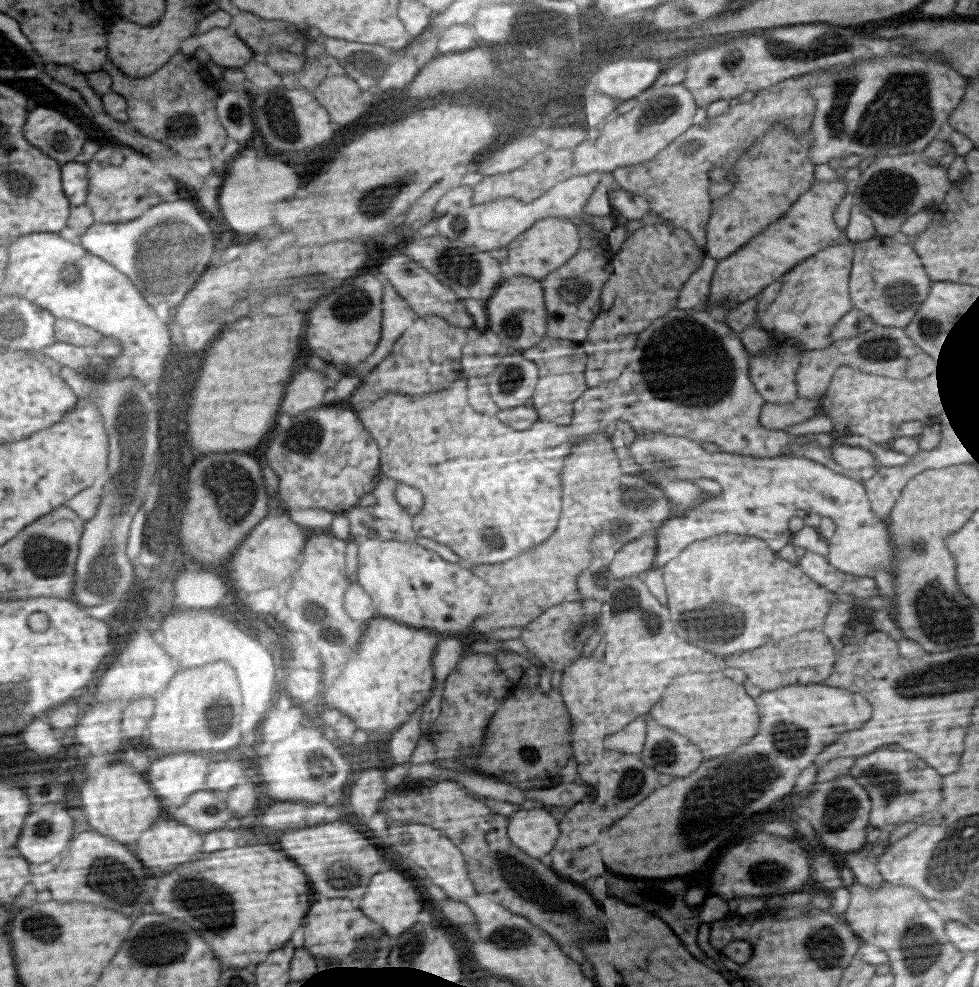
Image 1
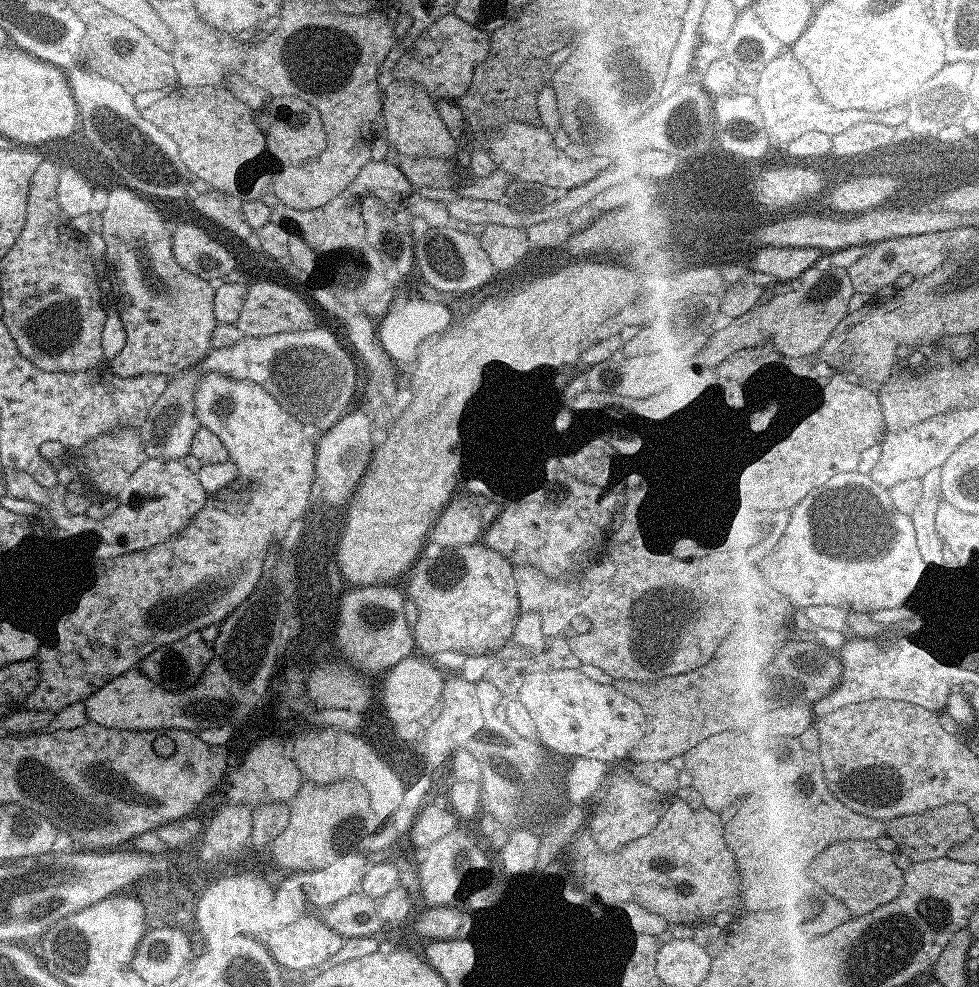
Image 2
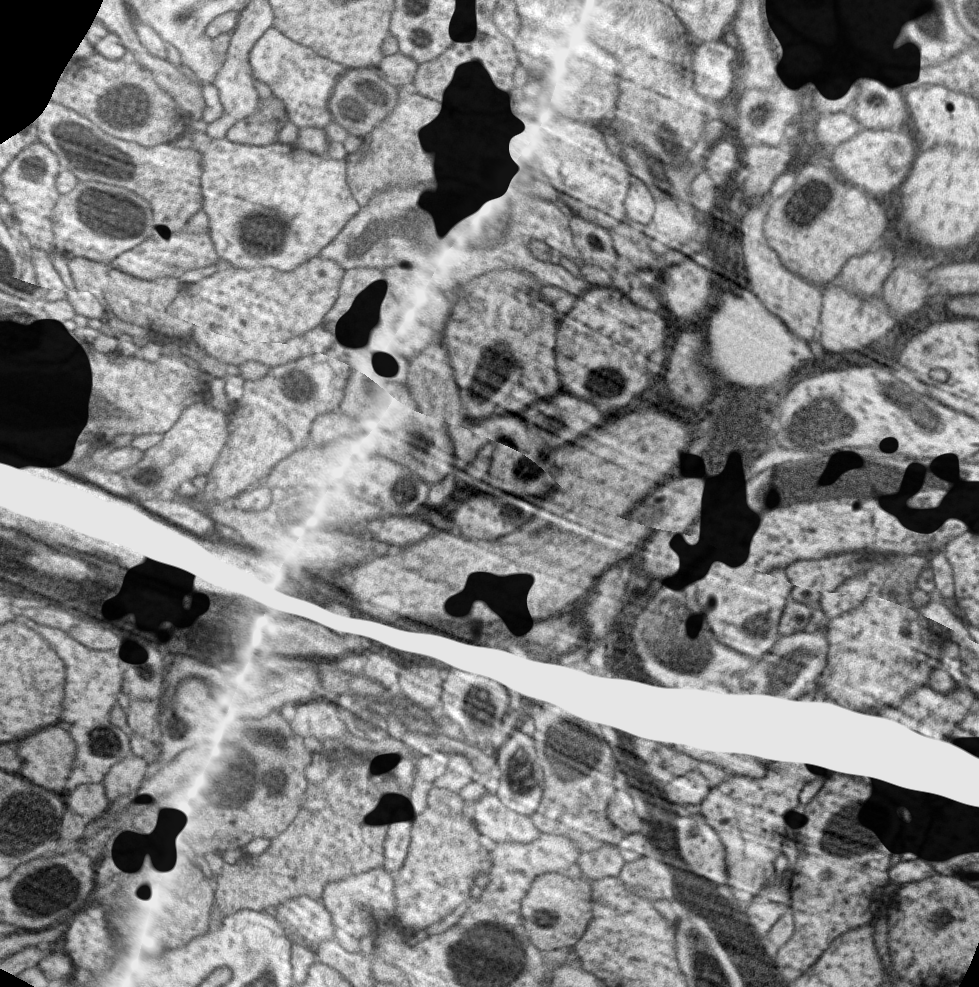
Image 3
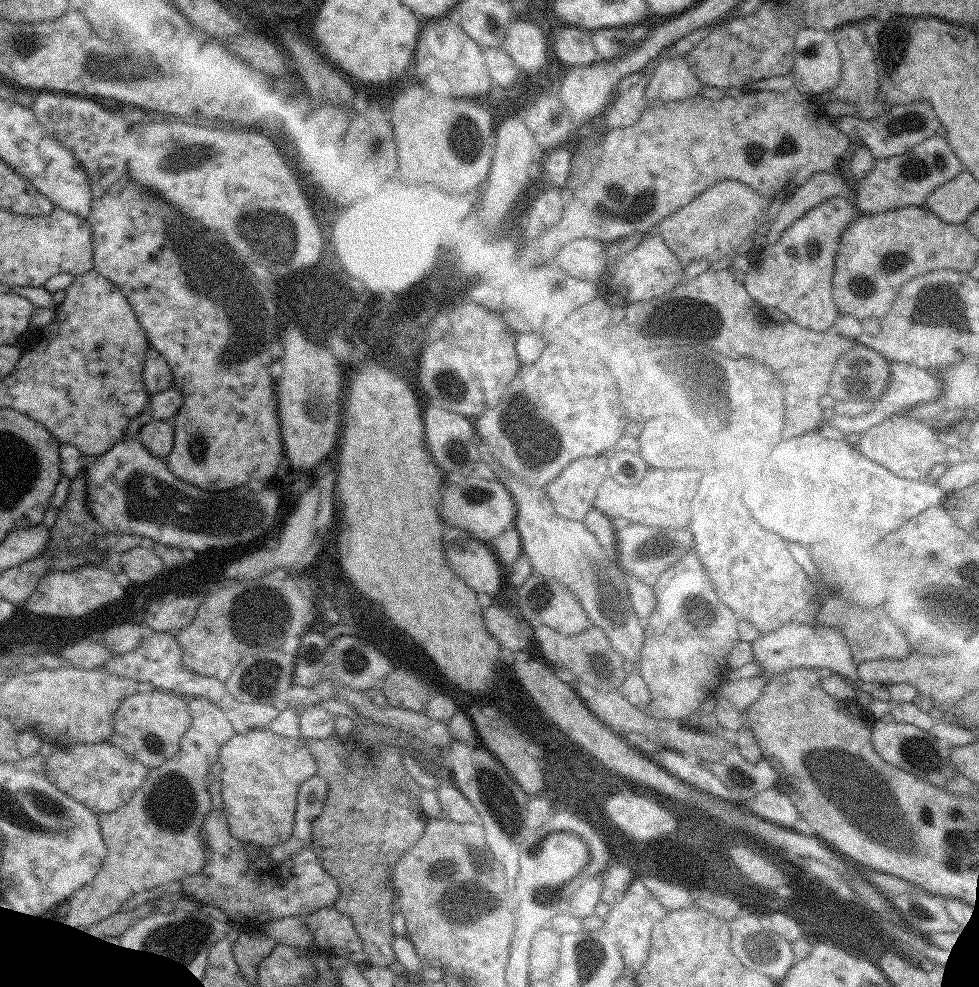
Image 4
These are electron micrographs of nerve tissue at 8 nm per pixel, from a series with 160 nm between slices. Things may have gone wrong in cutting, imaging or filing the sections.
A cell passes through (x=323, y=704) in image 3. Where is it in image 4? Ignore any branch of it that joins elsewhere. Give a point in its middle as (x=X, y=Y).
(x=451, y=800)

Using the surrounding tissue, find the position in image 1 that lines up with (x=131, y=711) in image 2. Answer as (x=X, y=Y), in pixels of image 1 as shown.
(x=1, y=590)

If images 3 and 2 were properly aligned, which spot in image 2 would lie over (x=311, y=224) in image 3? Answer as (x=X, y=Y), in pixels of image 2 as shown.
(x=806, y=543)

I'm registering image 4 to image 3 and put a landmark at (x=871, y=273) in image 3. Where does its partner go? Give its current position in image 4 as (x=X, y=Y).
(x=371, y=113)

